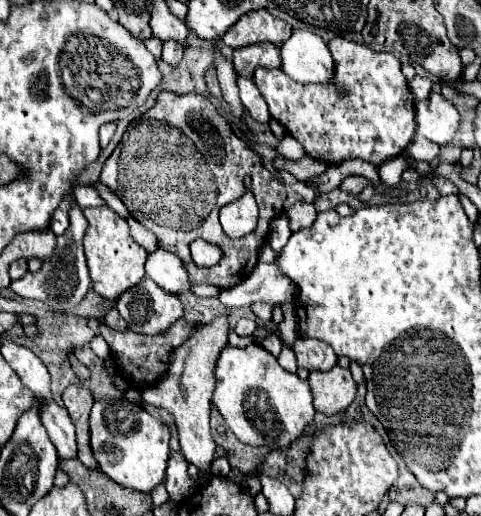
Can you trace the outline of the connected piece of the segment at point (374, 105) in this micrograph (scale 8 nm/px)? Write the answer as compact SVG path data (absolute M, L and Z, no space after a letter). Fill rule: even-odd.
M342 37L332 39L328 49L334 57L334 77L330 83L300 85L286 77L280 69L256 69L254 83L268 103L270 115L280 121L286 131L302 143L306 153L328 165L338 165L348 159L362 159L378 167L386 159L402 155L402 151L412 143L416 133L416 111L414 97L408 89L404 75L400 73L400 61L392 53L378 53L366 45L346 41Z

